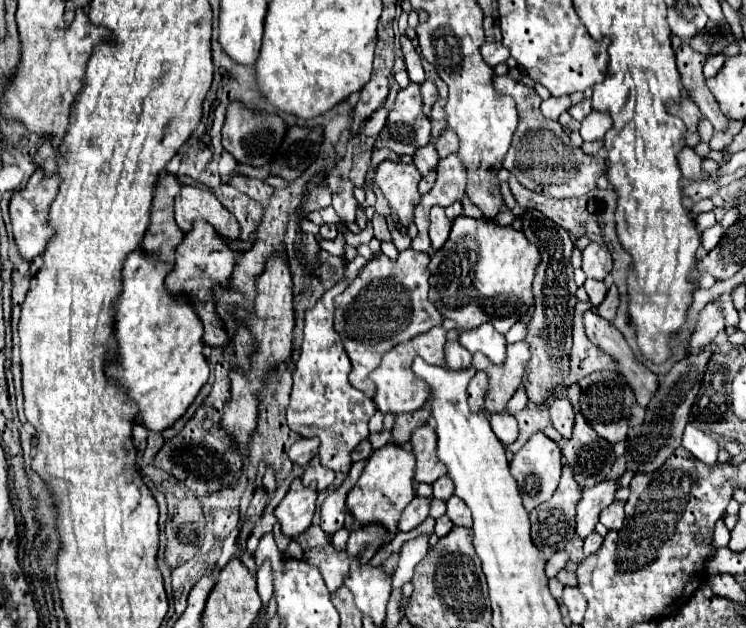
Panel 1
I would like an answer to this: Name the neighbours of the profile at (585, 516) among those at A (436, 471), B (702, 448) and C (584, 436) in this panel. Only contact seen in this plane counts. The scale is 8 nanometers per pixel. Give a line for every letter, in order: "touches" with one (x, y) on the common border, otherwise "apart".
A: apart
B: apart
C: touches (596, 484)

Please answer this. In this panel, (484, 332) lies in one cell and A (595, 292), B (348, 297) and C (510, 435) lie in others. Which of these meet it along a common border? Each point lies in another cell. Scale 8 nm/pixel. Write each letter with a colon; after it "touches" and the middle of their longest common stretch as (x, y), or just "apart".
A: apart
B: apart
C: apart

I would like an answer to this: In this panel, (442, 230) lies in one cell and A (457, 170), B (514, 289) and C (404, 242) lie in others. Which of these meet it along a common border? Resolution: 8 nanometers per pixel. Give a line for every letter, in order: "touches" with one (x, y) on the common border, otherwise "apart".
A: touches (428, 222)
B: touches (447, 237)
C: apart

